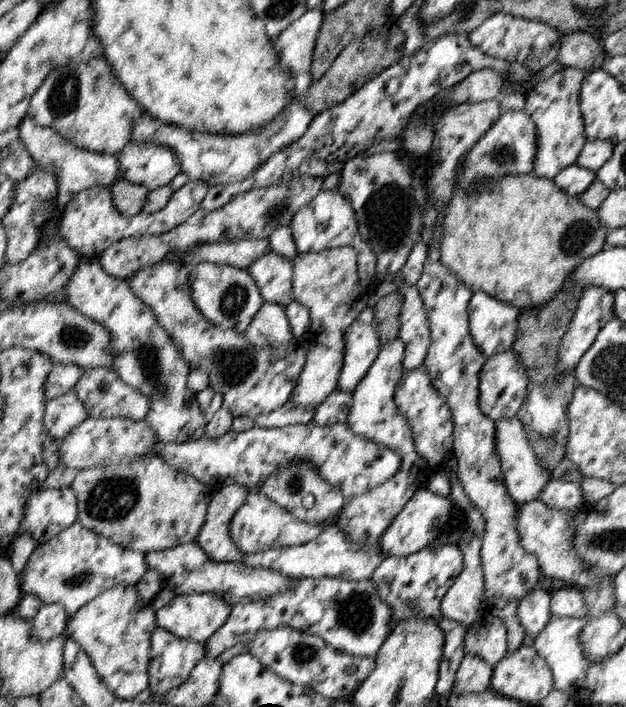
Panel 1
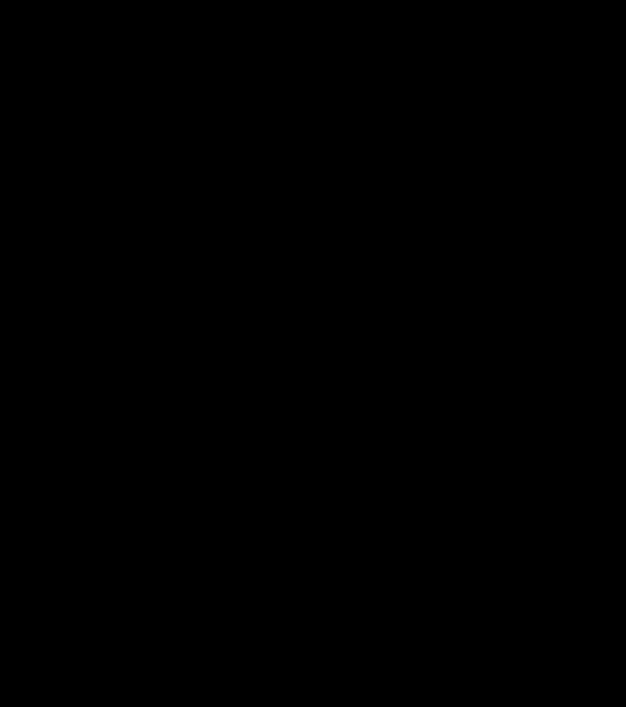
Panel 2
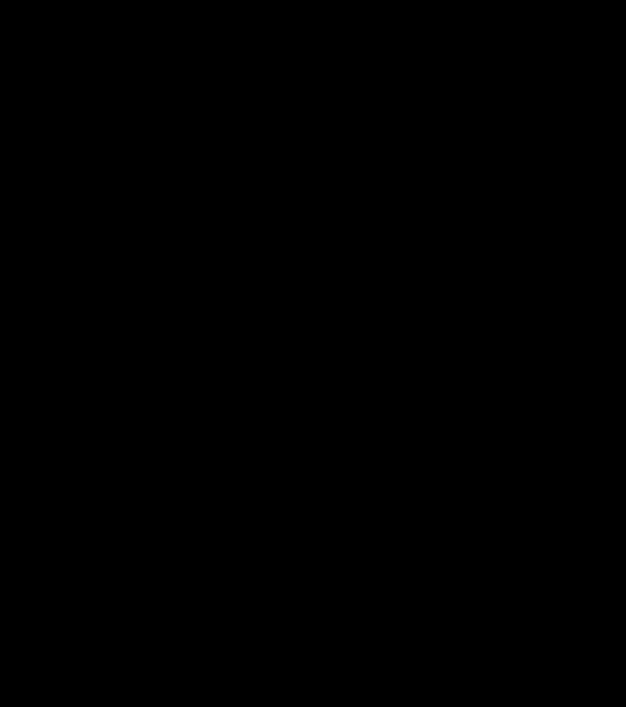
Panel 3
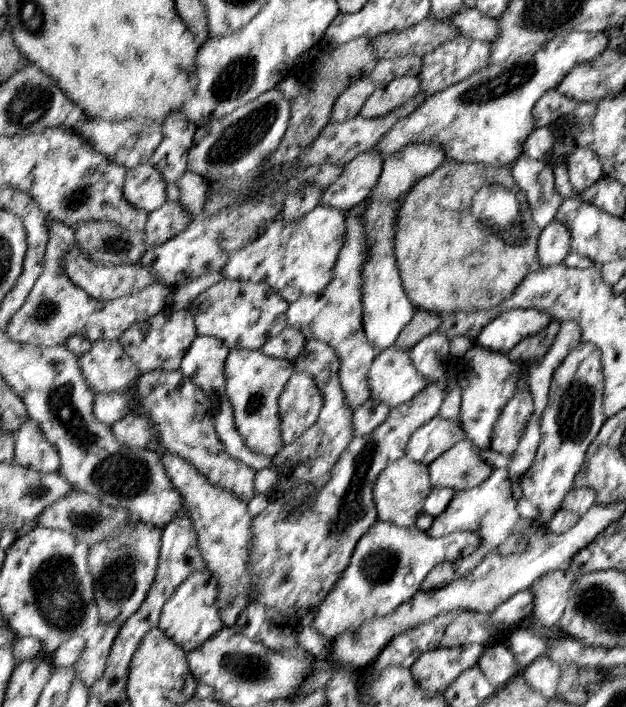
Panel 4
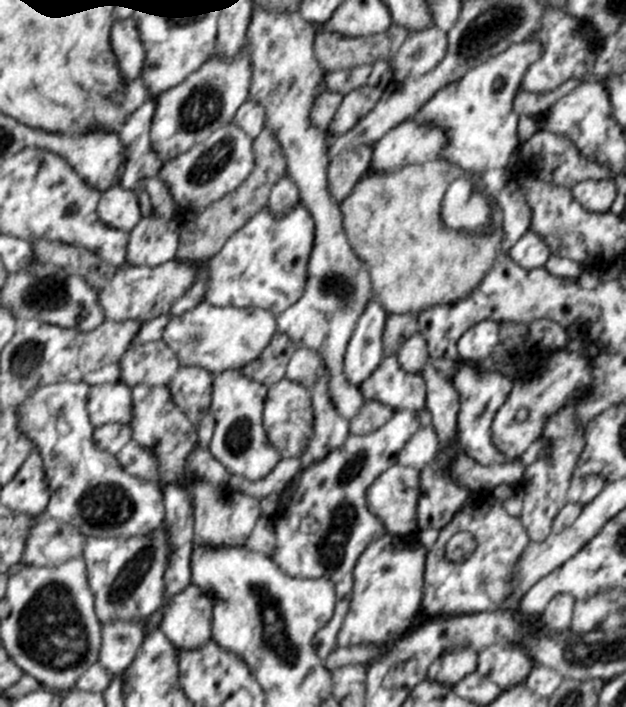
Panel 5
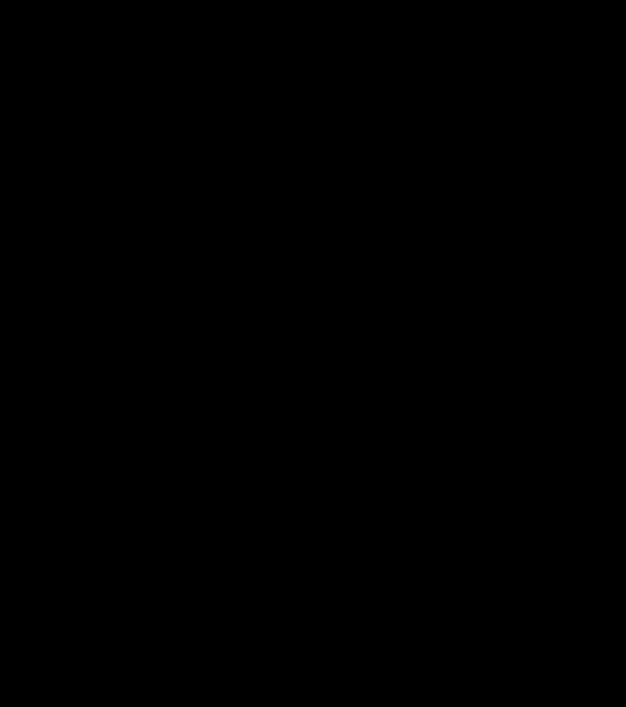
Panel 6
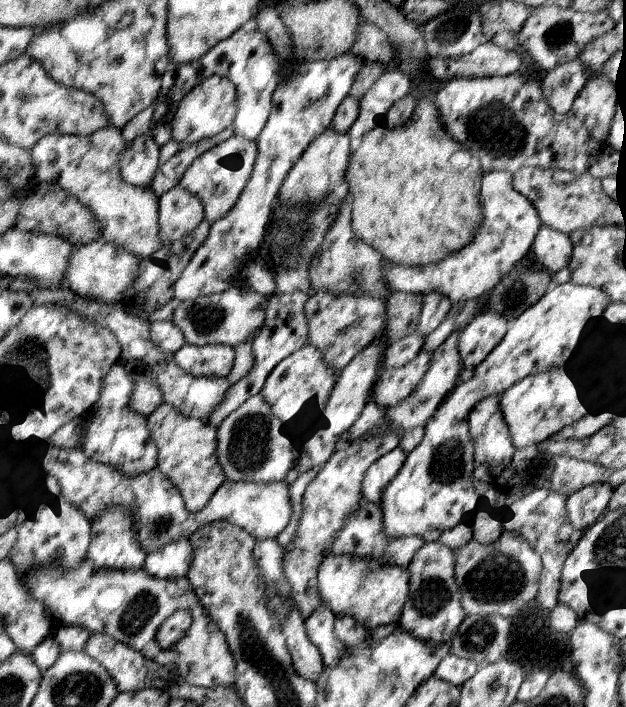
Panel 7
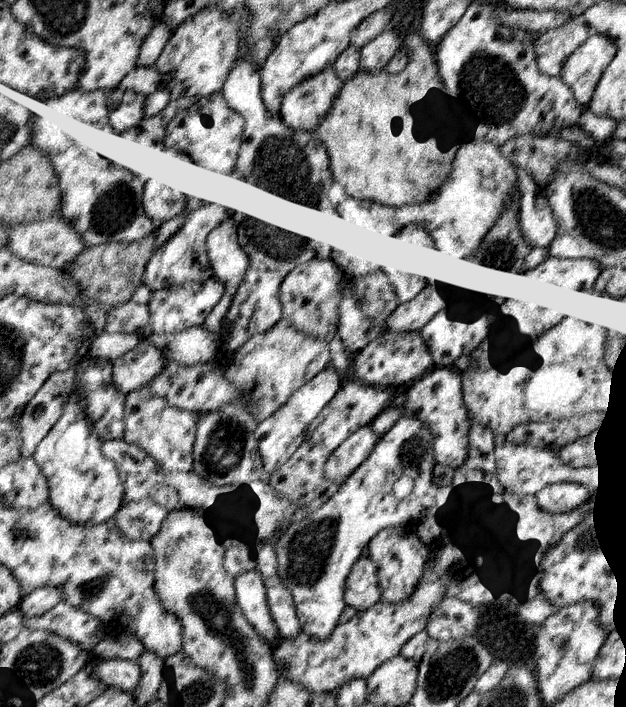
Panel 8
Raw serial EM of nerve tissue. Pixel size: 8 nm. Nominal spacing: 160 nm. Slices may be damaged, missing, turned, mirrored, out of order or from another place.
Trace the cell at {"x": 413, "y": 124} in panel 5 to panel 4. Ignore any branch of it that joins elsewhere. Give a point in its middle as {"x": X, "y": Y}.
{"x": 387, "y": 310}

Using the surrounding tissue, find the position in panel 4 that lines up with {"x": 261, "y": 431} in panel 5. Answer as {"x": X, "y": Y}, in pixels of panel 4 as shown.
{"x": 270, "y": 410}

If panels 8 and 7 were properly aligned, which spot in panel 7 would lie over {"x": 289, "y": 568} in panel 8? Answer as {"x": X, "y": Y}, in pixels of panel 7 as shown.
{"x": 324, "y": 589}

